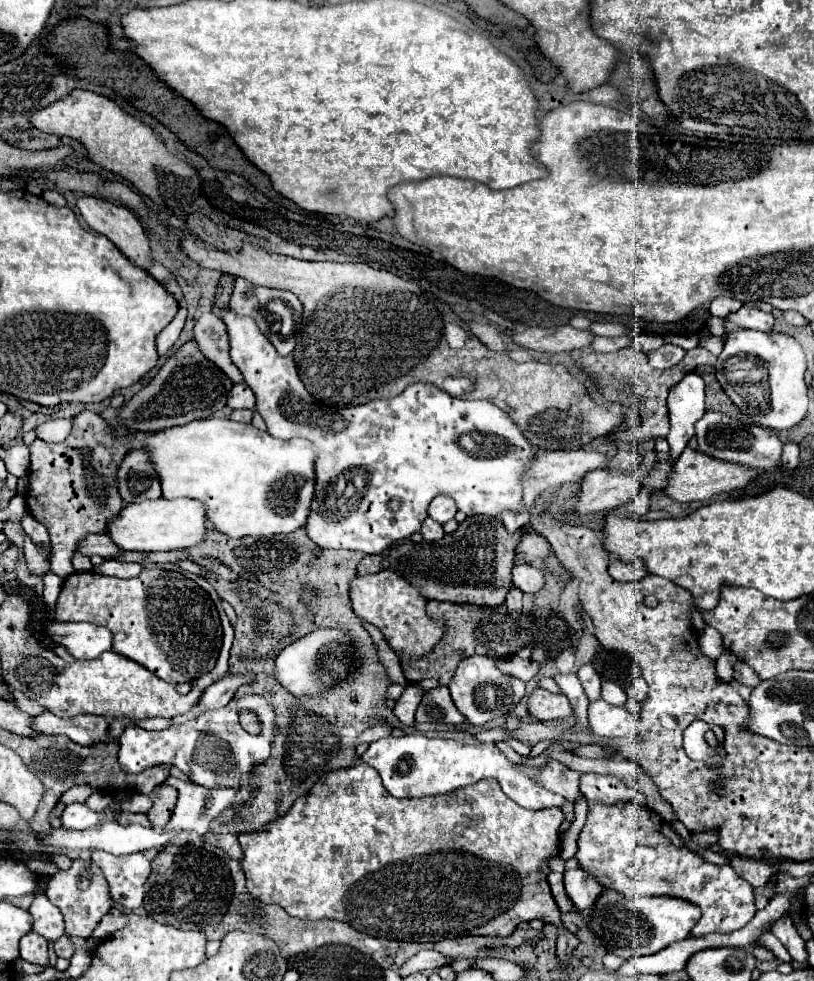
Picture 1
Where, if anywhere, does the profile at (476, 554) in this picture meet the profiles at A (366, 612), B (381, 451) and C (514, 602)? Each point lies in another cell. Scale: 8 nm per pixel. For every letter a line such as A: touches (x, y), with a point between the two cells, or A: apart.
A: touches (409, 581)
B: touches (484, 514)
C: touches (506, 594)

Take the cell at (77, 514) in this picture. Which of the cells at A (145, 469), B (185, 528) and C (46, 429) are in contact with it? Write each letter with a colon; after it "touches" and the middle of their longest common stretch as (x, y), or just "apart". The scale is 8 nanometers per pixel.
A: touches (116, 479)
B: touches (114, 517)
C: touches (69, 432)

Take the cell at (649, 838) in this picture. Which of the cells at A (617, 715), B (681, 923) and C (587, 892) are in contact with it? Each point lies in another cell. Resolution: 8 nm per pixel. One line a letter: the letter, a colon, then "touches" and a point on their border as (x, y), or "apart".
A: apart
B: touches (660, 895)
C: touches (592, 876)

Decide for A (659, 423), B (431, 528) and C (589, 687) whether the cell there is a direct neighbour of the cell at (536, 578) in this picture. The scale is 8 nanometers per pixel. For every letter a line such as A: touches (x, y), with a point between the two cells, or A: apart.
A: apart
B: apart
C: apart

